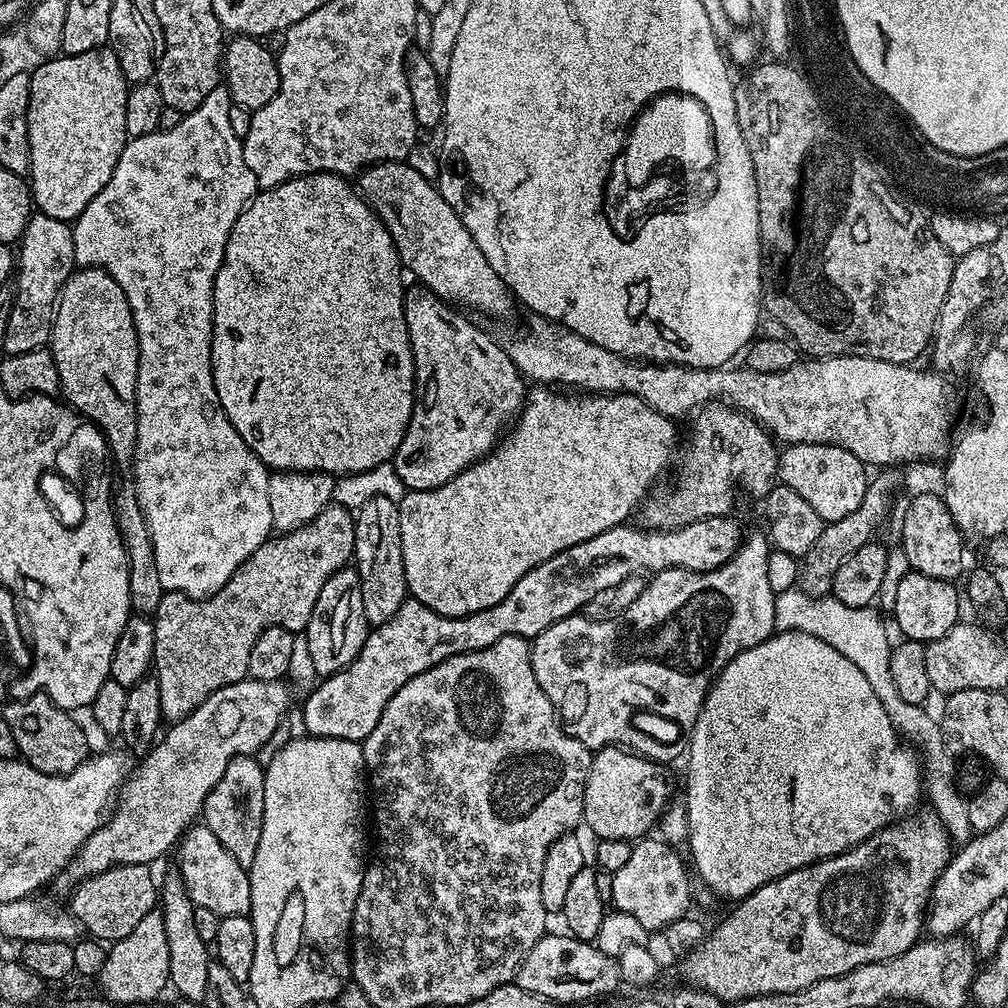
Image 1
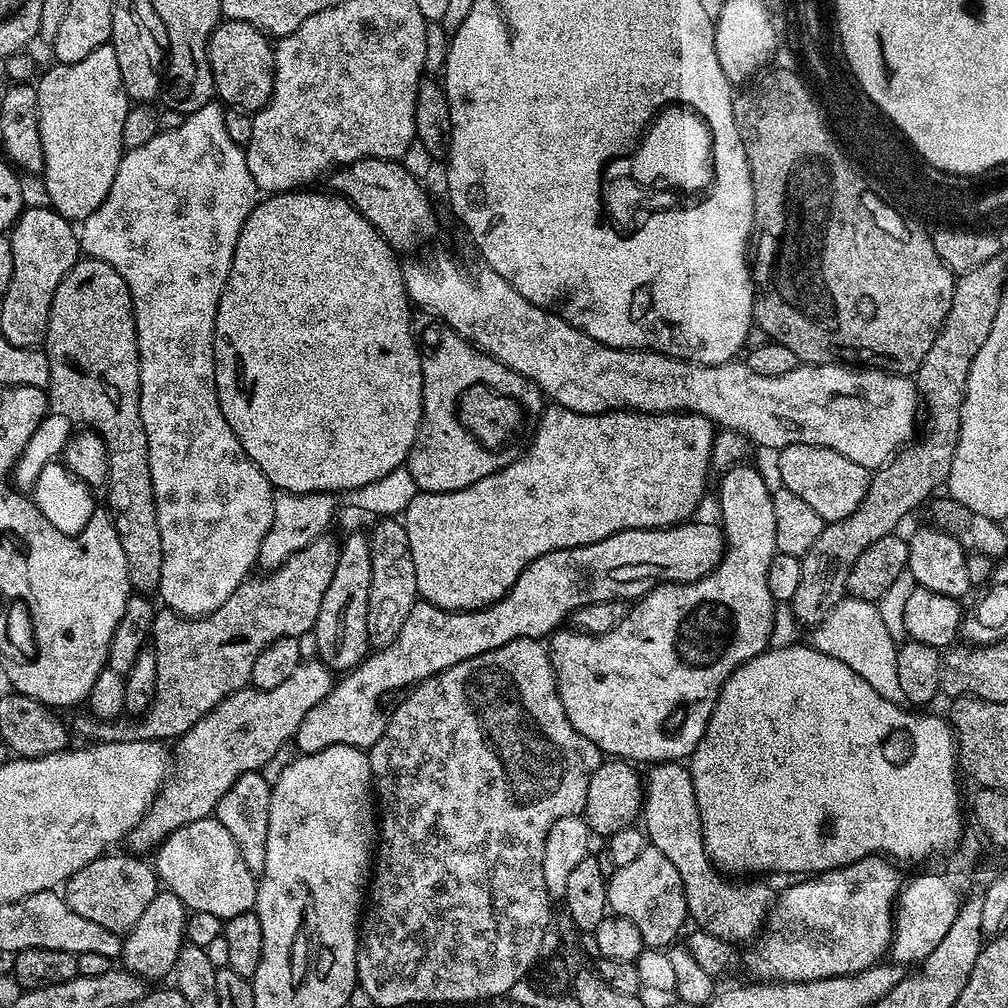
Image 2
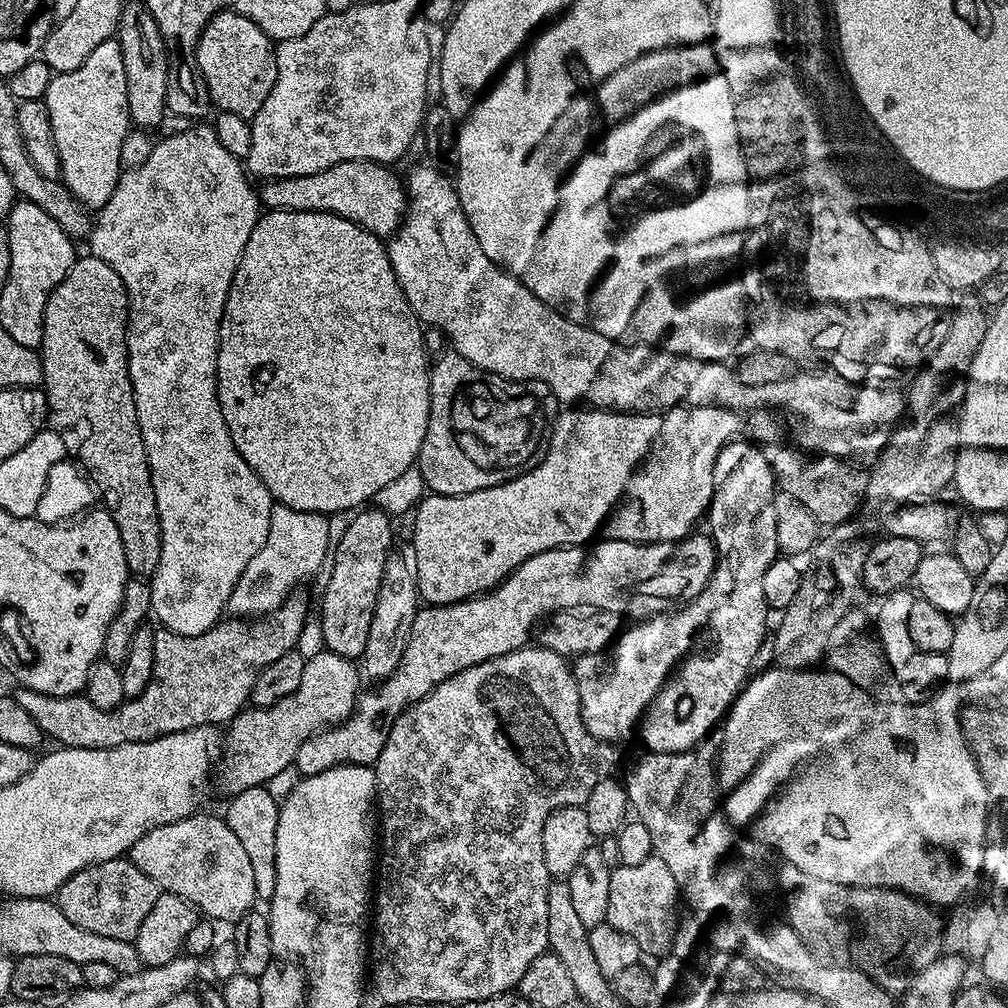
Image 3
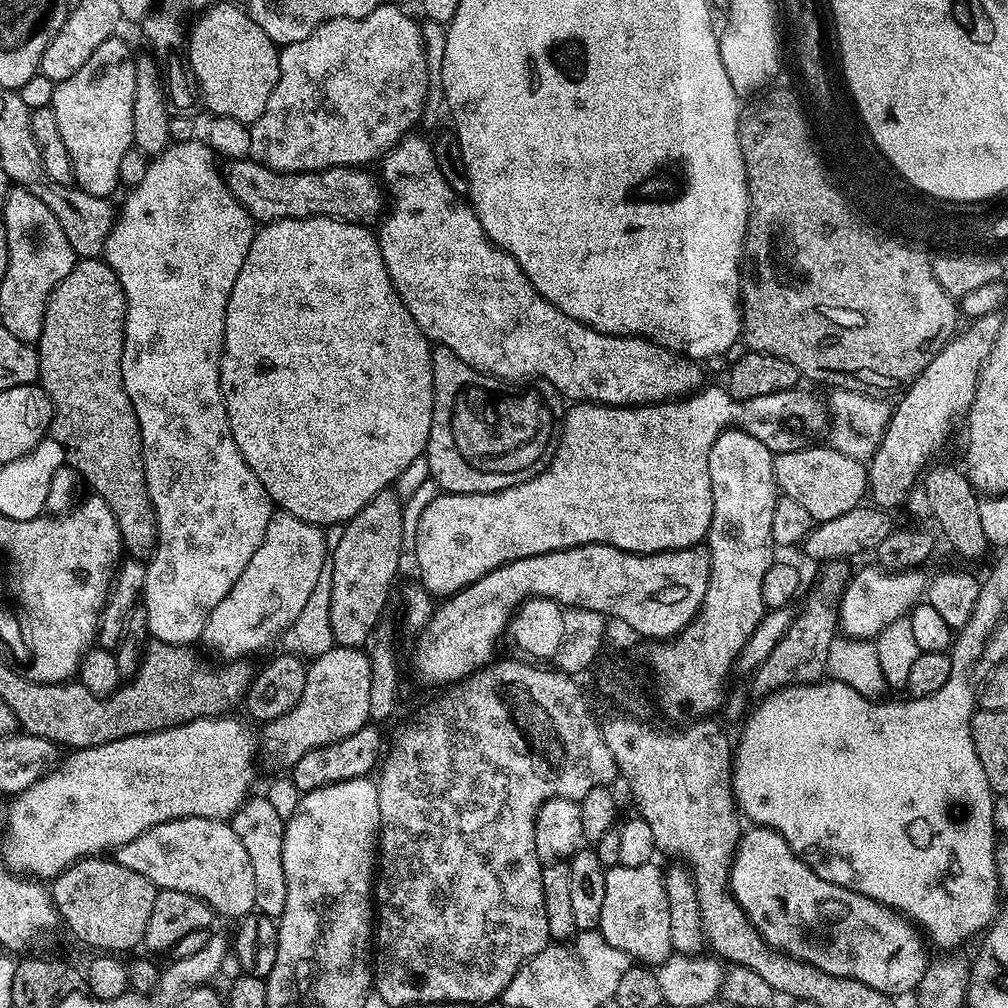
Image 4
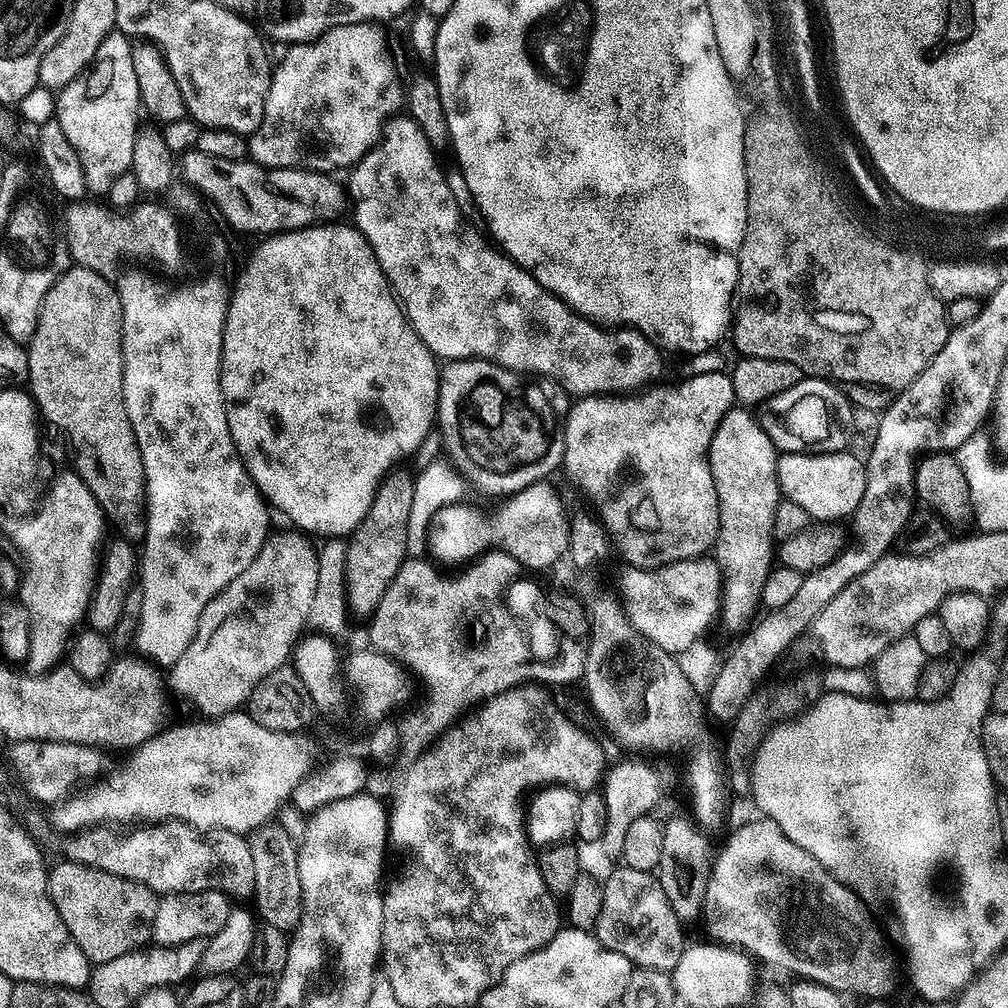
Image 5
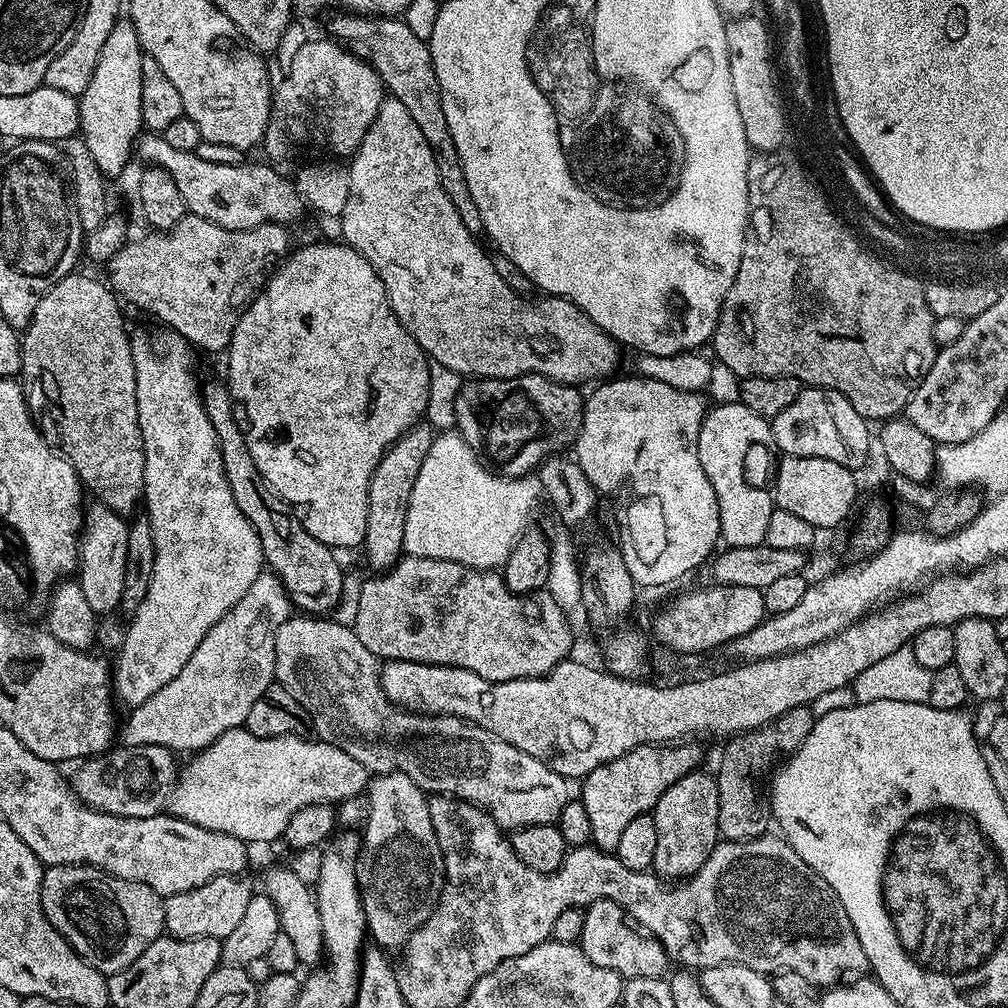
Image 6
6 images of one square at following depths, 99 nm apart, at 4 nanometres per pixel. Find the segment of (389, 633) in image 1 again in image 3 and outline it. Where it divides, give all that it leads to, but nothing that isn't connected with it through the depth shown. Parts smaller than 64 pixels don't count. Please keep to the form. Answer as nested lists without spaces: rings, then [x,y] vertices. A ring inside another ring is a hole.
[[[693,534],[682,540],[657,544],[597,539],[587,546],[546,550],[542,554],[534,554],[534,558],[526,558],[526,562],[522,562],[491,592],[474,596],[471,600],[459,600],[456,604],[421,607],[414,618],[414,626],[410,626],[402,658],[395,670],[385,680],[379,681],[377,688],[380,689],[377,692],[361,691],[355,708],[342,723],[315,732],[306,742],[302,742],[302,746],[298,746],[298,754],[294,761],[295,771],[301,777],[306,777],[322,774],[322,770],[330,770],[339,764],[375,765],[378,754],[382,754],[382,746],[386,746],[390,722],[401,712],[407,710],[414,702],[426,698],[426,694],[430,694],[430,690],[446,682],[446,678],[478,662],[486,662],[490,658],[498,658],[502,654],[510,654],[525,647],[529,643],[528,635],[531,634],[532,627],[551,617],[553,612],[561,612],[564,608],[574,606],[594,606],[602,610],[619,612],[625,617],[644,618],[649,615],[650,609],[640,604],[640,599],[672,600],[675,596],[681,596],[679,598],[681,601],[691,600],[707,586],[708,579],[716,569],[717,545],[713,537],[708,536]]]

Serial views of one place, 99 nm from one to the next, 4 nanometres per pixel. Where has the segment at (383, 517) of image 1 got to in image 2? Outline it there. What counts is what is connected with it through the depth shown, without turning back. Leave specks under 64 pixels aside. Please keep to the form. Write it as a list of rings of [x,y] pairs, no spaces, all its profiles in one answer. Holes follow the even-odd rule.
[[[380,518],[372,524],[368,536],[372,581],[368,591],[368,643],[373,649],[385,648],[394,642],[406,614],[418,603],[414,558],[410,558],[410,542],[403,523],[396,518]]]

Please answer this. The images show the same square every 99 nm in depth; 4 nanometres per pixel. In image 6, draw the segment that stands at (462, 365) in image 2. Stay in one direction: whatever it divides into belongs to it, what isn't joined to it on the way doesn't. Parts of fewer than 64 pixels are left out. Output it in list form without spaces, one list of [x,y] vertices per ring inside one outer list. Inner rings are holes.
[[[526,374],[512,380],[476,378],[465,384],[468,385],[456,396],[455,431],[485,457],[488,455],[492,460],[500,460],[500,475],[527,476],[535,473],[544,460],[538,458],[538,462],[534,462],[534,450],[544,452],[542,446],[562,434],[552,426],[538,404],[526,404]]]

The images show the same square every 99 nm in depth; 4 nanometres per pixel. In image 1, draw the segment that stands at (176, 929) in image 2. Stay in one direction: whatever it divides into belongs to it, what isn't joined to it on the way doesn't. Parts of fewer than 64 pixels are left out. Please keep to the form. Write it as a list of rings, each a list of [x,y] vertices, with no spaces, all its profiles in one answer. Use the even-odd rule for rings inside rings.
[[[153,910],[126,934],[126,938],[115,941],[108,948],[106,966],[102,966],[98,983],[103,999],[111,1000],[113,1005],[148,1004],[160,991],[169,987],[170,981],[170,946],[166,940],[164,915]]]

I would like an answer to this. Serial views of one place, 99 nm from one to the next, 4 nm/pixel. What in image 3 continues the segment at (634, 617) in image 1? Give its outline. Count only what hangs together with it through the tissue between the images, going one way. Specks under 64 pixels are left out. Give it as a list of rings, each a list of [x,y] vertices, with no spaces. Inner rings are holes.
[[[737,438],[724,445],[724,449],[718,454],[716,465],[714,466],[714,494],[712,495],[712,507],[706,513],[706,524],[713,528],[713,533],[720,532],[718,536],[718,547],[716,550],[716,569],[712,572],[712,577],[708,579],[708,584],[697,596],[691,600],[681,603],[677,612],[664,612],[661,616],[655,614],[641,619],[633,628],[625,627],[617,635],[614,643],[605,652],[590,652],[586,656],[575,657],[571,665],[572,675],[576,678],[578,686],[578,698],[580,699],[580,714],[586,730],[595,740],[607,742],[609,745],[616,744],[619,740],[628,740],[636,732],[636,727],[641,728],[640,736],[644,739],[644,748],[650,752],[691,752],[697,744],[705,739],[704,736],[712,727],[719,725],[724,717],[728,715],[728,709],[731,708],[733,700],[739,694],[749,679],[753,671],[752,663],[756,660],[756,655],[760,652],[760,647],[764,644],[764,635],[769,635],[770,624],[768,628],[768,615],[770,609],[766,602],[766,594],[762,594],[762,577],[766,575],[766,569],[770,562],[774,562],[780,547],[778,546],[778,529],[774,519],[774,498],[778,491],[776,483],[776,473],[772,471],[771,459],[759,452],[755,443],[747,439]],[[748,443],[748,444],[747,444]],[[756,447],[756,448],[755,448]],[[716,531],[716,532],[715,532]],[[628,628],[628,629],[627,629]],[[752,668],[752,669],[751,669]],[[749,671],[749,672],[748,672]],[[681,712],[684,720],[679,720],[676,715]],[[609,740],[609,741],[608,741]],[[612,743],[612,744],[611,744]]]

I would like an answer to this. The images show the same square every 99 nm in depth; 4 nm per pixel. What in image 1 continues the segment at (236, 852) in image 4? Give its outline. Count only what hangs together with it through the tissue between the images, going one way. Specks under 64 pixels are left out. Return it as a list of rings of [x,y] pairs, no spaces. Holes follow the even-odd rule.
[[[193,826],[180,837],[180,868],[178,874],[188,891],[193,905],[206,910],[214,910],[221,916],[246,916],[251,913],[249,869],[238,866],[230,850],[218,842],[218,838],[206,827]]]

